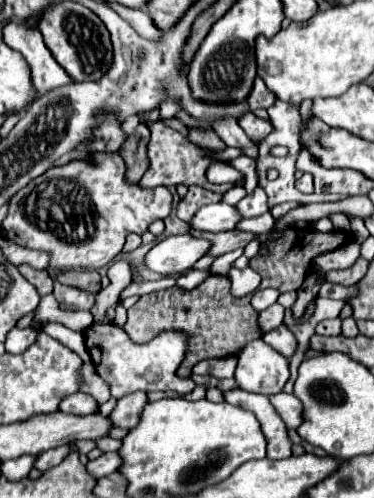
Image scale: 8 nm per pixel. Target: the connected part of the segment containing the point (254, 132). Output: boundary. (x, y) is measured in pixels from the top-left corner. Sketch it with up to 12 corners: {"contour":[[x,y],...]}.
{"contour":[[251,111],[239,117],[241,129],[253,142],[263,140],[271,123]]}

